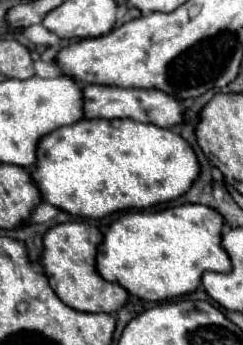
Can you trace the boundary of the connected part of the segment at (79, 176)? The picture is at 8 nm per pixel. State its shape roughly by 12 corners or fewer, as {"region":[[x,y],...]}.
{"region":[[87,120],[43,136],[33,180],[83,218],[183,196],[191,144]]}

